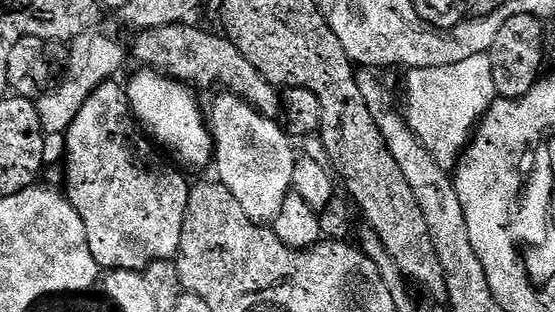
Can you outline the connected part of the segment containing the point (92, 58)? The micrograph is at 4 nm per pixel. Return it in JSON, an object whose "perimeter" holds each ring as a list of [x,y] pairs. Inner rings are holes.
{"perimeter":[[[101,32],[85,33],[72,42],[73,50],[69,53],[69,74],[66,75],[65,82],[58,89],[36,98],[39,119],[43,123],[46,134],[68,133],[71,123],[75,123],[75,119],[83,111],[93,92],[105,81],[114,80],[118,76],[117,72],[124,67],[125,57],[127,61],[126,46],[124,49],[115,38]]]}

